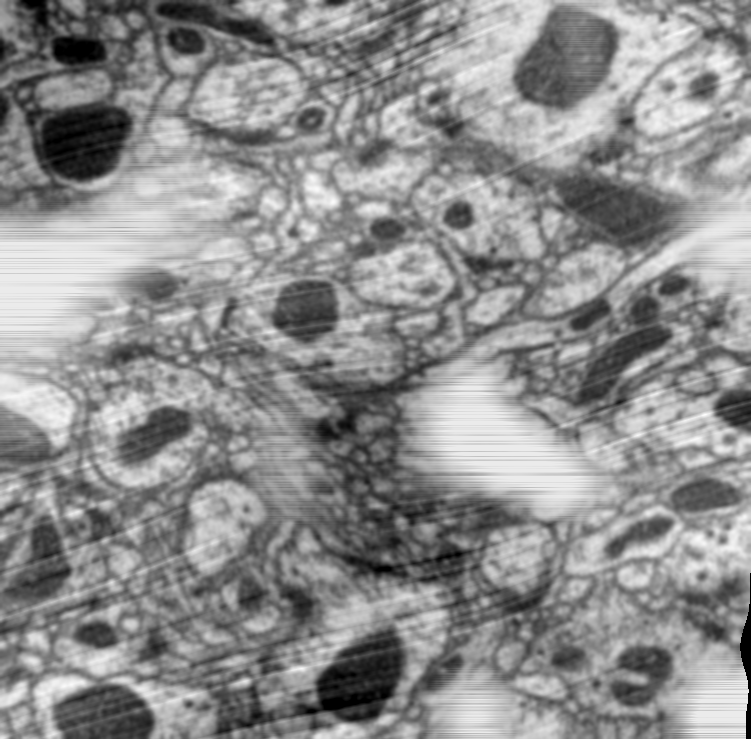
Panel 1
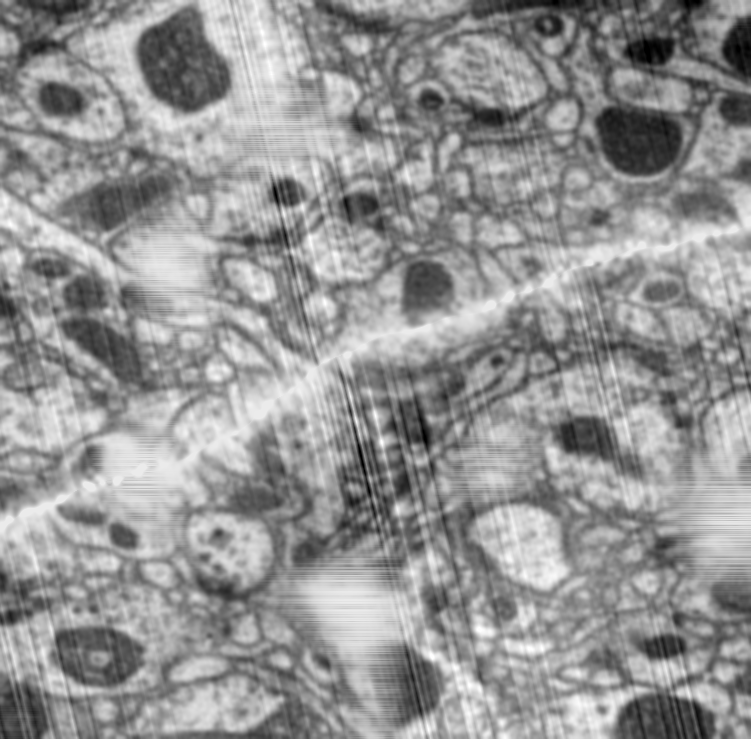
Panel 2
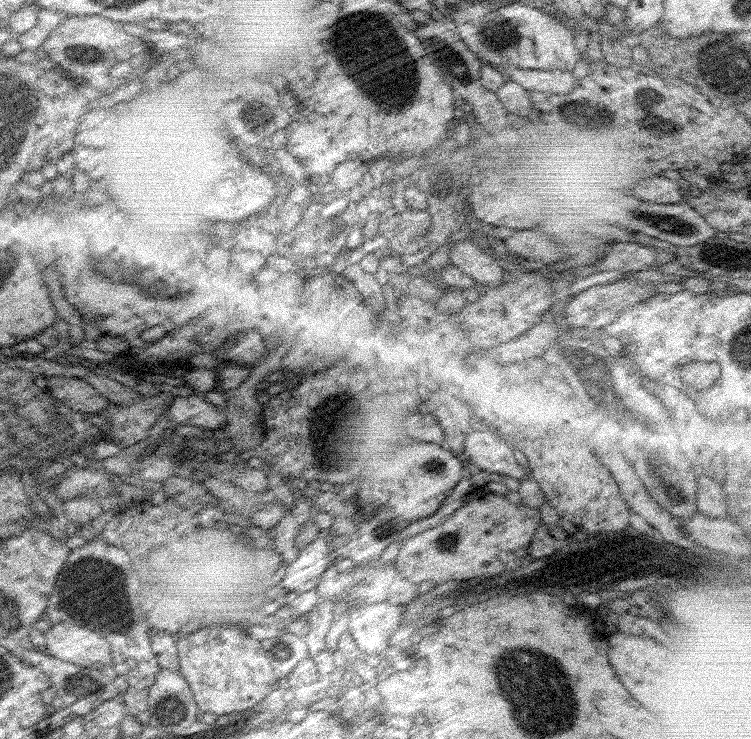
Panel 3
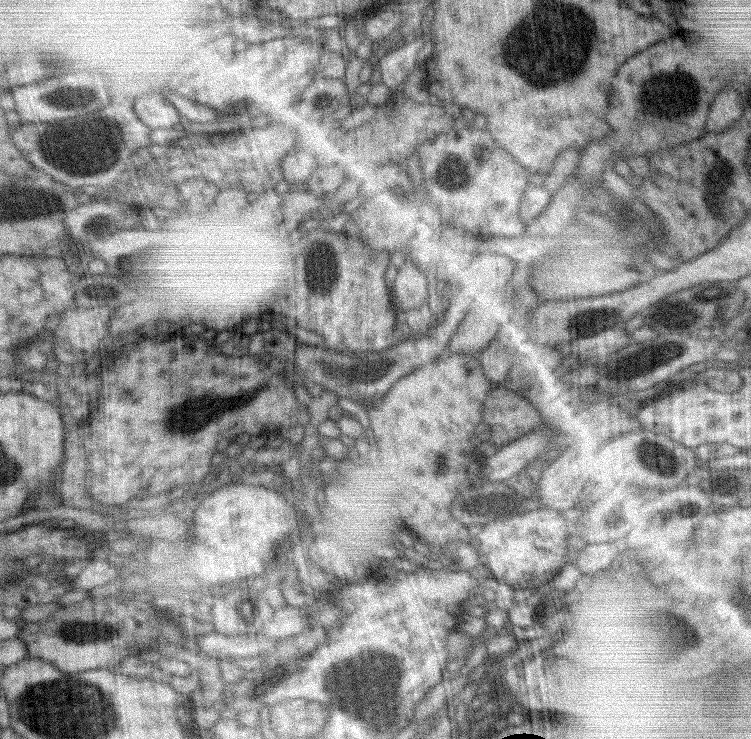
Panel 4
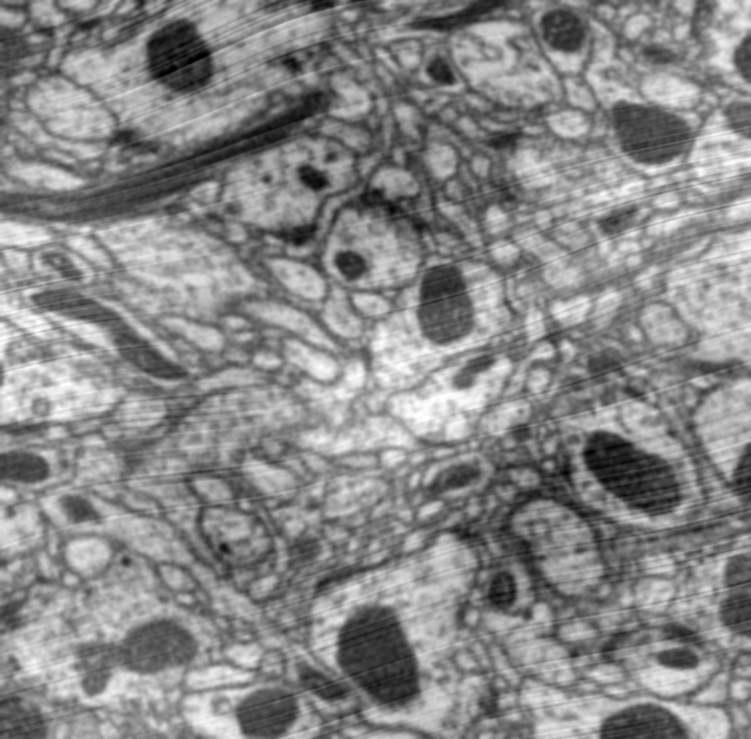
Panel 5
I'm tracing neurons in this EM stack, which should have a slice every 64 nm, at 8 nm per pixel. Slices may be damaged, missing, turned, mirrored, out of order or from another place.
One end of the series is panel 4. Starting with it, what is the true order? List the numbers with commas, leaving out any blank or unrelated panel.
4, 2, 1, 3, 5

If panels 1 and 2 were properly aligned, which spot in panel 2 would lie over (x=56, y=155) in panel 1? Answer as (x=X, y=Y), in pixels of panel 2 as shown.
(x=666, y=153)

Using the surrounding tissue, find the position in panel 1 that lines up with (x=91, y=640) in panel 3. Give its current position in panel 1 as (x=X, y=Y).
(x=84, y=95)

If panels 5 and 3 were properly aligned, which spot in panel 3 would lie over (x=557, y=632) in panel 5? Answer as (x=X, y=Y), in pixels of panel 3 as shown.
(x=195, y=82)

